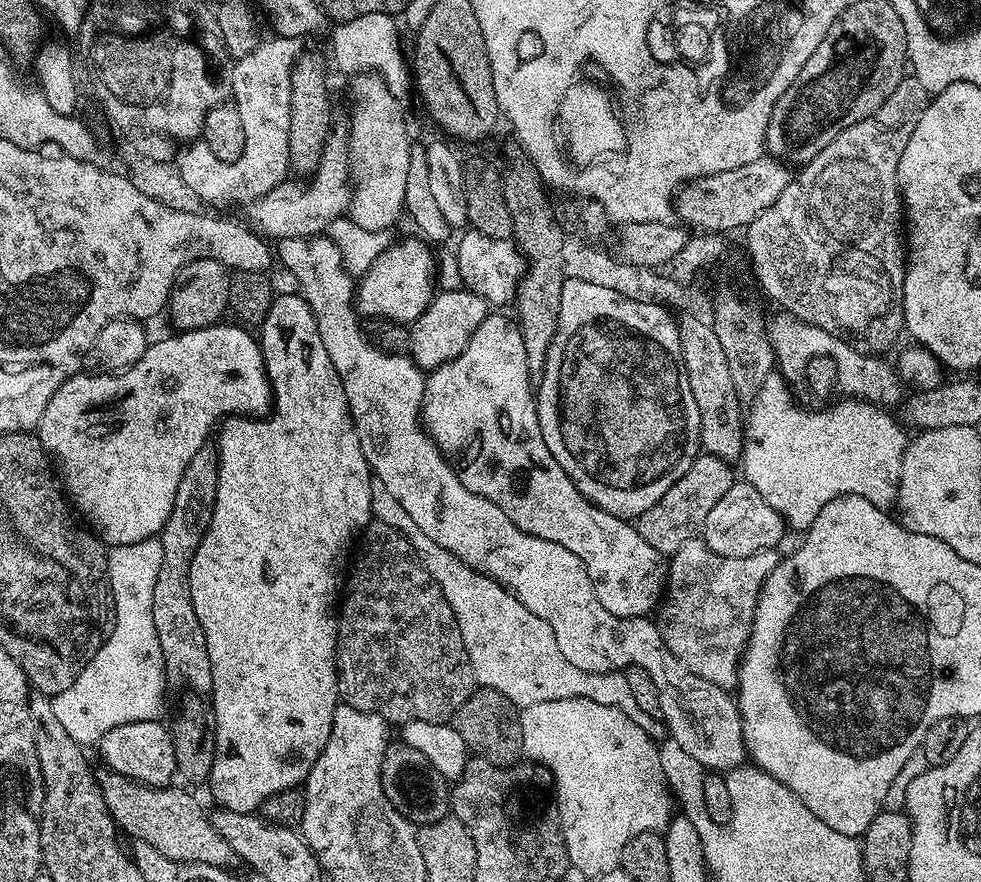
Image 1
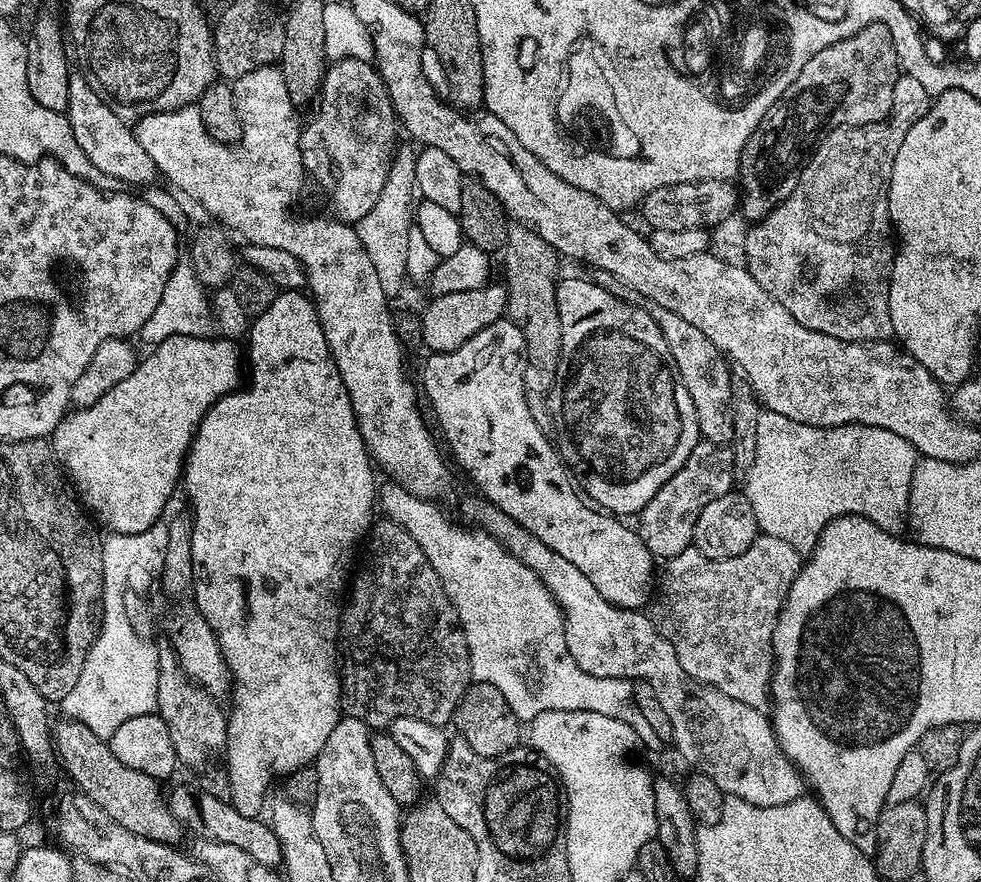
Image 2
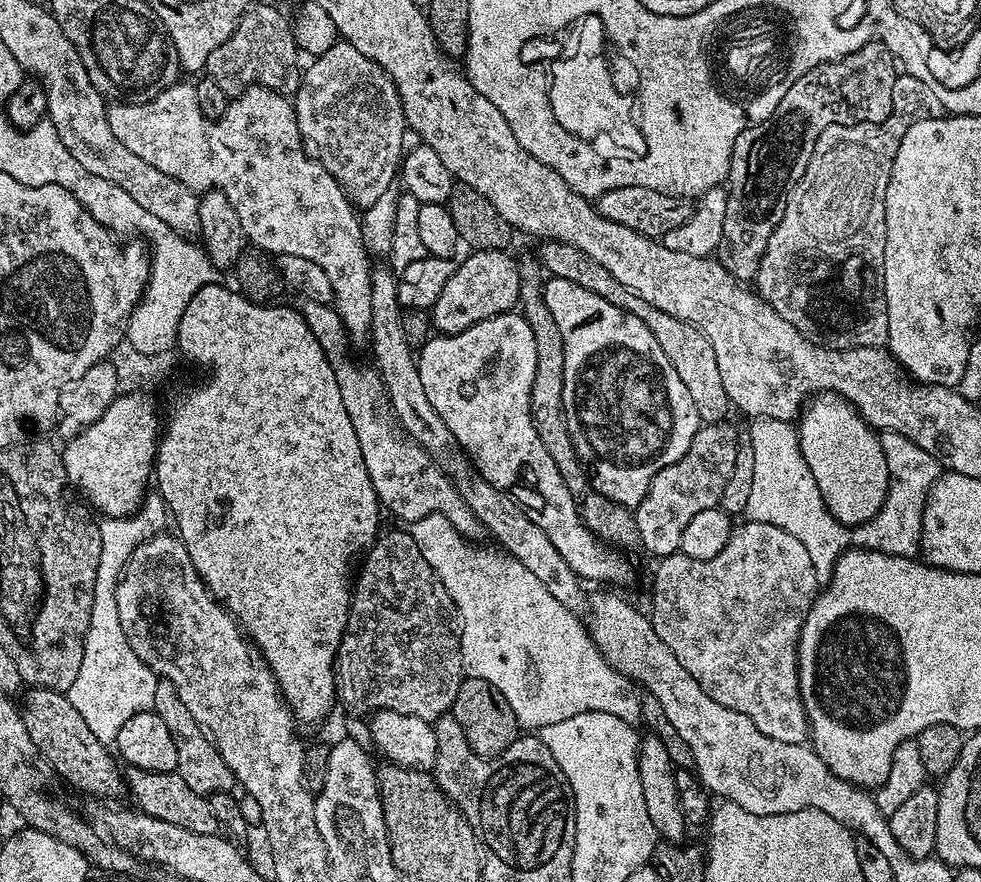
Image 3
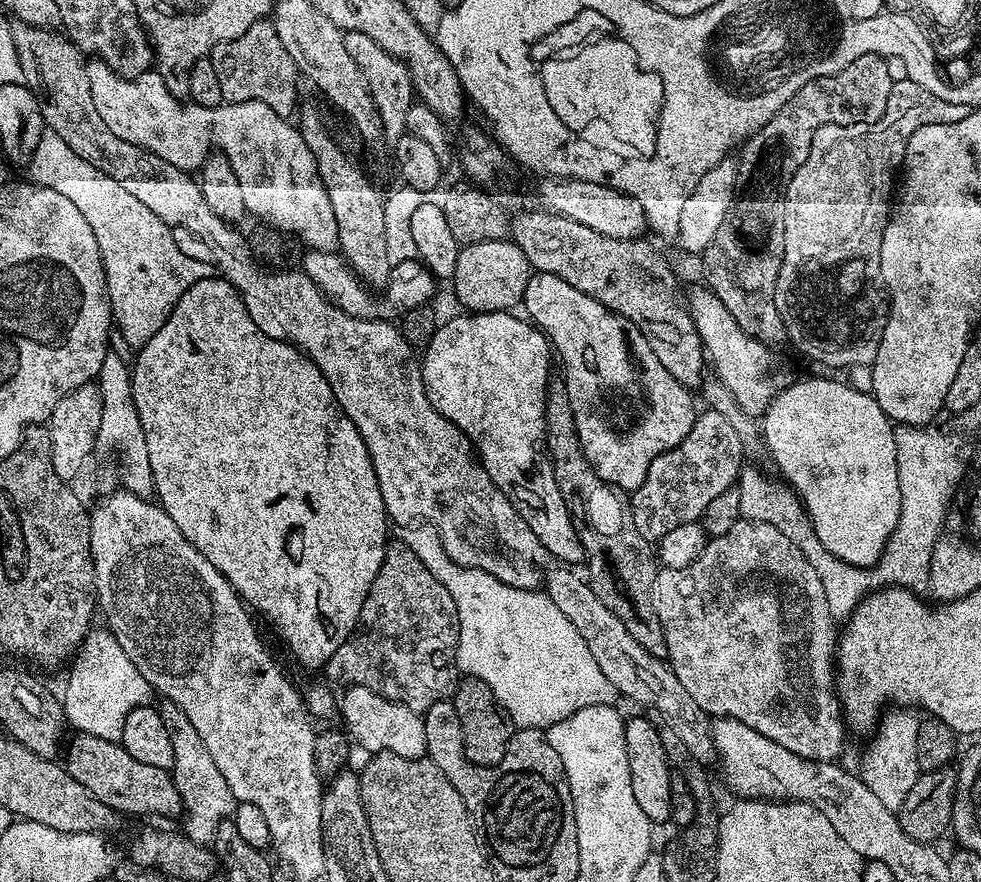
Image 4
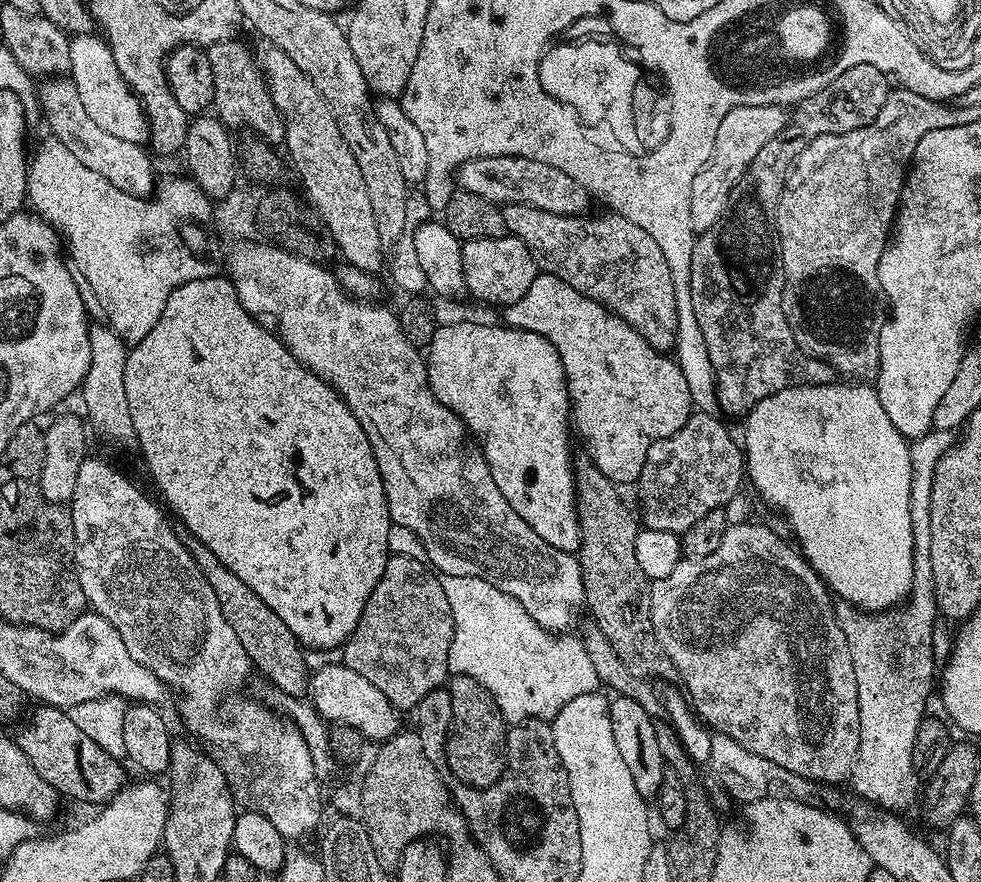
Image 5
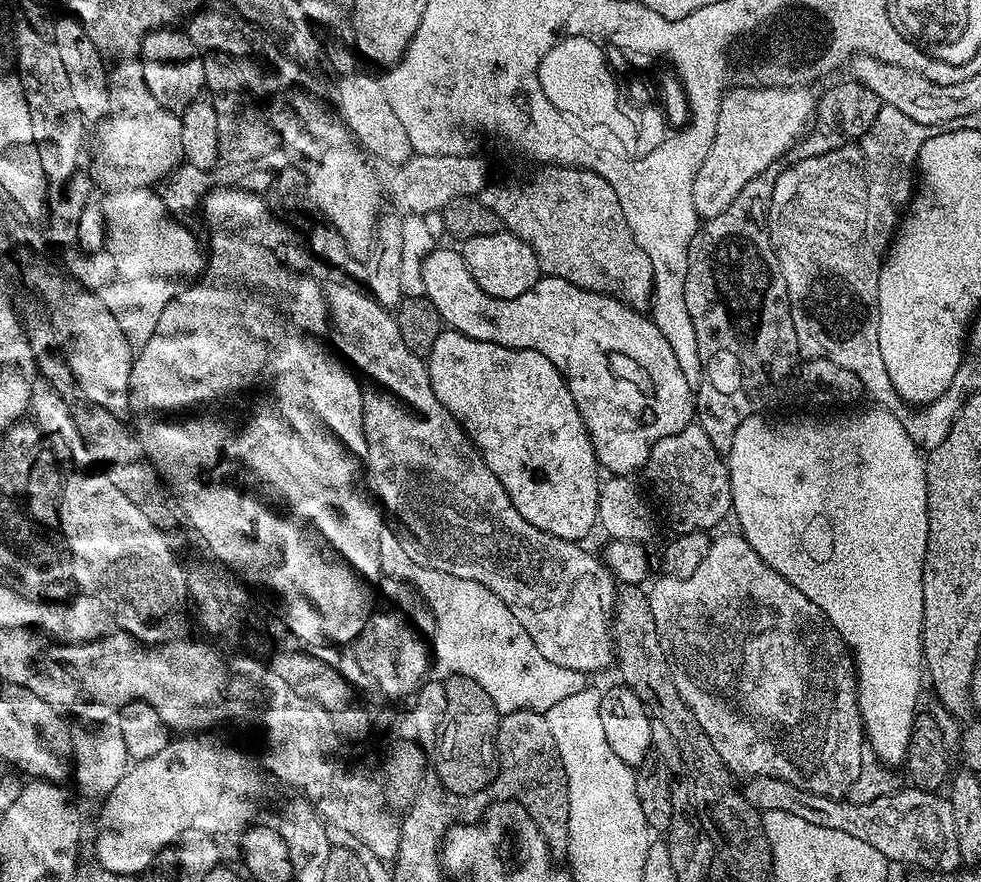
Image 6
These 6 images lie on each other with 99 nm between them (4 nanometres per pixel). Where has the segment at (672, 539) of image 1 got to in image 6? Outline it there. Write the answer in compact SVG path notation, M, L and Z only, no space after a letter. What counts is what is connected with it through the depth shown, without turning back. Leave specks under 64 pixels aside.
M699 423L687 424L678 434L670 434L670 438L662 438L650 450L650 458L646 465L648 480L652 483L652 492L656 495L658 503L664 507L668 520L672 523L672 532L699 532L701 530L712 530L715 524L720 524L724 519L729 519L732 510L732 491L730 490L730 474L725 457L706 438L706 430L700 428Z

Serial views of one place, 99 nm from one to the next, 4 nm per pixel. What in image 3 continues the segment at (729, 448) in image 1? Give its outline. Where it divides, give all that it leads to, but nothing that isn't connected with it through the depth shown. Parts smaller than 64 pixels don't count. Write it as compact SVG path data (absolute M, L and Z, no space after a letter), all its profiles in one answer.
M545 240L539 247L538 260L548 276L566 278L566 282L578 282L578 286L590 290L590 294L598 294L598 298L606 298L606 302L618 306L623 312L629 312L642 318L642 322L646 322L646 326L650 326L650 334L654 334L654 338L658 338L658 346L662 346L666 358L670 358L674 370L678 370L678 378L682 378L687 392L690 393L690 398L694 398L694 410L698 410L704 424L718 424L727 417L724 415L730 412L730 405L726 386L722 386L718 361L714 358L714 346L710 346L710 342L695 326L650 306L650 302L642 302L642 298L638 298L630 290L626 290L626 286L622 286L622 282L618 282L618 278L614 278L614 274L610 274L610 270L606 270L606 266L598 266L598 262L594 262L594 258L582 254L582 250L578 250L574 246L566 246L566 242L557 240Z

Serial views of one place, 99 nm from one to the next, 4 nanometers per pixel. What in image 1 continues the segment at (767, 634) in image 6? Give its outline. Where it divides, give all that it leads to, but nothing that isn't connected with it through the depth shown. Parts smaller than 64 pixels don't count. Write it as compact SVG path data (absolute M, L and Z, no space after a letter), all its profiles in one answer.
M700 538L686 542L686 546L678 546L678 550L671 553L670 559L667 561L668 575L666 577L666 587L664 589L664 595L658 605L658 611L654 616L654 623L656 627L659 628L668 649L671 650L691 672L698 674L698 678L706 678L706 682L714 682L714 686L725 690L732 690L737 687L740 678L740 658L748 646L749 638L752 637L752 624L756 621L756 607L758 606L760 591L766 582L766 578L775 570L777 564L779 564L782 559L781 553L778 553L779 551L777 551L776 548L767 548L766 550L758 550L758 554L750 554L746 558L722 558L722 554L714 554L714 550L710 550L704 545L703 539Z

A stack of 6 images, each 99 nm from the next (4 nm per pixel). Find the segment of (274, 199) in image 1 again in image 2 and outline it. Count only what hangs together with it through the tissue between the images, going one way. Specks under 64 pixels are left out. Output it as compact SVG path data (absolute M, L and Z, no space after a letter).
M338 60L327 65L324 80L320 83L320 94L312 110L312 117L300 130L300 164L305 173L312 172L317 186L328 195L331 215L355 226L374 208L386 182L388 165L398 140L398 121L392 99L380 73L369 61Z

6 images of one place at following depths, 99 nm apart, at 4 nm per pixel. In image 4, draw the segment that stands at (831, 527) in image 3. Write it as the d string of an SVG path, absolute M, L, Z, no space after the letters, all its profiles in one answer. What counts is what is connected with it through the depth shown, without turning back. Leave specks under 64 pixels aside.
M745 467L741 471L738 477L741 517L745 520L766 522L770 526L782 530L782 534L786 534L786 538L790 538L790 542L794 542L794 546L798 546L802 550L802 554L806 554L810 566L814 566L814 570L818 570L818 578L822 578L822 590L826 590L830 608L836 608L836 612L846 612L851 616L857 606L854 565L839 560L833 552L826 550L826 546L822 546L822 542L818 540L818 534L814 534L814 526L810 522L808 513L804 511L804 504L796 489L779 479L776 480L763 476L756 468Z

